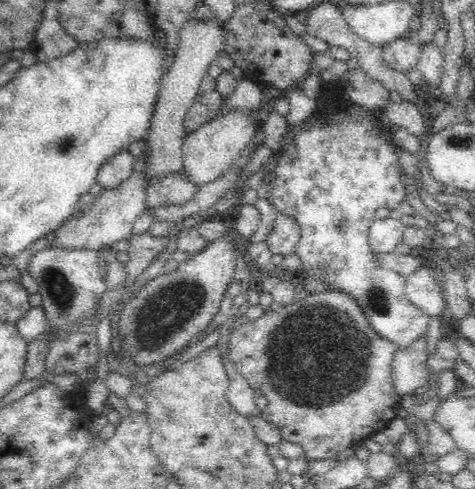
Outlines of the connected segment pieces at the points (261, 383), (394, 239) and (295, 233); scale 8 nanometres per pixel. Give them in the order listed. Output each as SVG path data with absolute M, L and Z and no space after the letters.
M337 290L317 292L282 312L266 311L259 320L238 327L228 342L228 354L238 373L268 400L261 417L281 428L283 440L299 444L308 462L338 458L352 442L367 441L396 417L400 407L391 370L396 349L372 329L356 298Z
M390 217L374 219L368 230L370 249L377 256L393 252L402 241L406 227L401 220Z
M279 213L267 238L270 251L284 257L296 249L301 238L301 226L293 216Z

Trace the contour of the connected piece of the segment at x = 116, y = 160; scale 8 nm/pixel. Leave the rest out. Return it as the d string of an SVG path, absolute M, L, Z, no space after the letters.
M131 150L120 151L101 164L97 174L97 183L110 190L128 180L135 167L136 154Z

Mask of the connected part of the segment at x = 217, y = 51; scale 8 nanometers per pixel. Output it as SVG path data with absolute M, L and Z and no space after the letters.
M215 19L196 20L178 30L177 52L162 77L152 120L146 132L149 144L148 168L153 178L182 169L184 121L188 109L198 96L202 80L208 76L210 66L218 65L218 58L225 53L227 38L224 28L224 22Z

